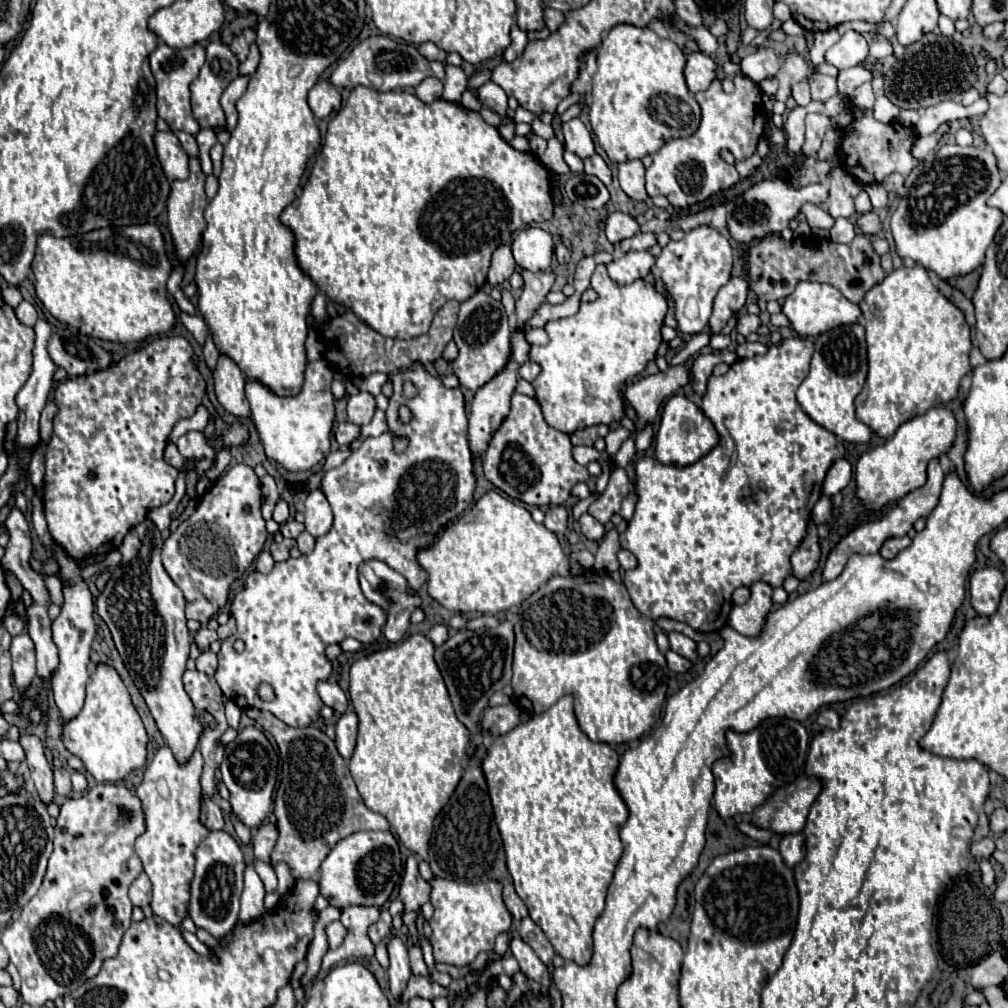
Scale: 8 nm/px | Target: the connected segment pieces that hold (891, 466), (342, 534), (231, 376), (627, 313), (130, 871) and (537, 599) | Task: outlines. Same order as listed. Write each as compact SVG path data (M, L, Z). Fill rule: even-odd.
M934 407L926 415L914 417L898 427L894 437L866 451L856 465L856 497L870 509L880 511L884 505L896 503L910 491L926 483L926 465L932 457L946 453L956 435L956 419L946 407Z
M414 363L406 371L394 373L392 383L394 383L394 395L390 397L390 405L386 409L388 431L382 433L378 439L376 437L366 439L364 445L360 449L354 449L340 467L328 469L320 481L320 491L326 495L334 511L332 529L316 541L312 553L302 555L298 559L276 563L268 575L260 571L248 573L246 589L242 589L232 601L232 615L236 617L236 633L228 639L222 639L222 649L218 653L216 681L222 693L230 697L238 707L246 705L246 707L266 709L290 727L308 727L318 719L322 701L316 693L316 681L328 679L332 673L332 663L324 655L326 645L340 643L346 637L354 637L360 643L374 643L384 627L386 615L382 613L382 609L370 603L364 595L356 595L360 593L358 573L356 573L358 565L366 559L380 559L388 563L392 569L396 569L398 573L402 573L404 577L408 577L412 591L418 591L426 581L426 573L416 563L414 547L408 547L410 545L408 539L420 535L422 541L420 545L430 543L436 533L440 533L474 501L476 477L474 477L472 449L468 443L468 415L464 409L462 391L444 387L442 379L432 377L420 363ZM406 381L418 387L418 395L412 399L406 399L402 395L402 387ZM402 403L408 405L414 415L414 419L408 425L398 421L398 407ZM394 439L408 439L408 447L404 453L394 453ZM366 617L370 617L372 623L364 623ZM236 639L242 639L246 643L246 649L242 653L236 653L232 647ZM260 683L268 683L274 689L272 701L264 701L258 697Z
M220 353L218 363L214 367L216 397L228 413L234 413L240 419L248 417L250 413L248 399L244 395L244 381L246 377L242 377L242 371L238 369L238 365L234 365L234 361L226 357L226 353Z
M596 265L592 275L592 289L598 293L594 303L582 303L576 315L546 323L544 329L550 335L550 343L530 347L530 361L536 361L542 367L540 375L532 381L532 387L536 391L544 419L550 427L568 435L600 423L610 425L612 421L620 421L624 417L620 387L626 383L626 379L632 379L644 371L644 367L656 357L656 351L662 343L660 329L666 317L666 297L660 295L652 283L638 279L620 287L608 277L606 265ZM586 395L590 395L588 403L584 401Z
M98 783L82 797L68 797L60 807L54 831L54 851L42 887L2 935L10 961L16 965L22 979L20 995L24 1003L32 1007L40 1007L50 999L54 1001L60 995L72 993L100 971L104 959L116 955L120 939L130 927L132 903L128 899L128 885L142 871L142 863L134 853L134 841L144 831L144 817L138 797L124 785Z
M586 571L582 575L570 575L570 577L560 577L554 575L548 583L544 583L536 593L532 593L524 607L522 613L514 625L514 633L516 633L516 647L514 647L514 675L512 675L512 689L514 689L514 699L516 705L522 707L524 711L530 713L542 713L546 711L550 705L554 705L562 695L566 693L574 693L574 711L580 723L580 729L592 739L592 741L602 741L602 743L610 743L610 745L618 745L618 743L628 743L634 741L638 737L642 737L644 733L648 733L652 729L652 725L658 719L658 713L662 711L664 699L666 699L666 687L668 687L668 665L666 665L666 657L658 651L656 645L656 637L654 637L654 621L642 613L638 613L638 609L634 609L634 603L630 601L630 595L624 587L624 583L616 583L610 575L600 575L594 571Z

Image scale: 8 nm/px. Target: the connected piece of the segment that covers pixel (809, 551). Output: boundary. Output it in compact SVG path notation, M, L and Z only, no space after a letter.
M810 523L808 533L804 537L804 541L800 543L798 551L792 555L792 569L794 569L794 577L798 577L800 581L804 581L806 577L810 577L820 561L820 545L818 545L818 533L816 533L816 525Z

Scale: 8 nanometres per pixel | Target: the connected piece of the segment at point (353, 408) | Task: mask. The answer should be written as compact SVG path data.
M358 391L348 397L348 421L354 425L366 425L376 411L376 399L368 391Z

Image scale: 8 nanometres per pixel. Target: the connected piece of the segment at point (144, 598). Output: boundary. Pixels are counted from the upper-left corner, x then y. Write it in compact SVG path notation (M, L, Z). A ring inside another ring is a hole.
M144 519L130 529L122 541L122 569L124 573L112 577L96 601L96 611L108 625L116 649L130 671L138 691L142 693L152 717L178 761L186 761L198 745L202 727L194 719L194 705L182 687L182 673L186 669L190 651L190 633L184 617L184 595L162 567L162 535Z

